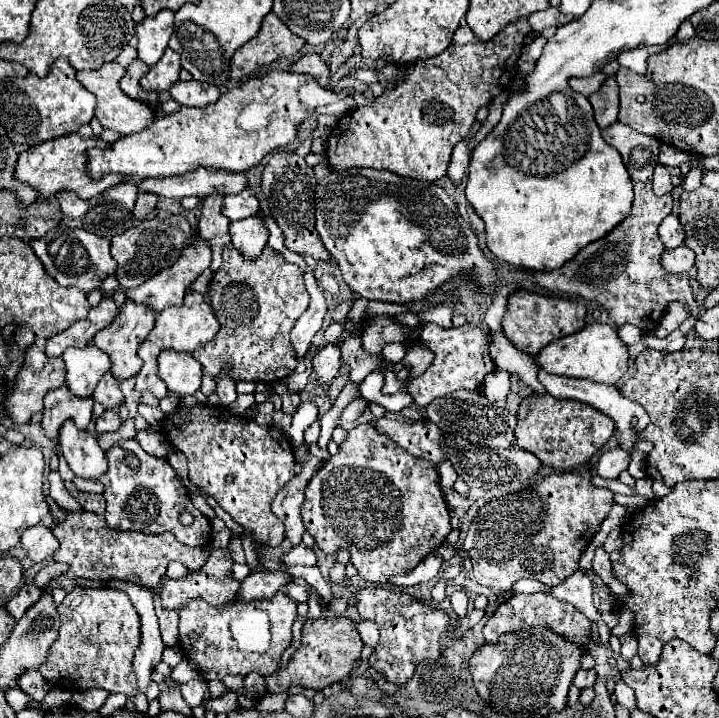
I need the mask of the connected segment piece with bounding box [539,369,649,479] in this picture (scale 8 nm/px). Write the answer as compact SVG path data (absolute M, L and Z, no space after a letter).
M539 369L539 381L543 383L543 387L547 389L549 395L557 397L557 399L573 399L573 401L581 401L581 403L587 403L595 409L599 409L601 413L609 415L613 421L615 421L615 427L619 431L619 443L621 443L621 449L629 451L631 453L631 465L629 465L629 473L635 477L635 479L641 479L645 477L645 453L639 453L639 451L633 451L633 443L637 441L637 433L649 425L649 415L645 413L645 409L637 403L633 403L631 399L625 399L617 387L613 385L605 385L605 383L595 383L595 381L585 381L585 379L573 379L573 377L561 377L561 375L549 375L545 373L543 369Z

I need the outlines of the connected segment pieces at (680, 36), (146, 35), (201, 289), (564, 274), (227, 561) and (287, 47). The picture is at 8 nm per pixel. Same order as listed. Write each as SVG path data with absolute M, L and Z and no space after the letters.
M685 19L683 23L681 23L681 27L679 27L679 31L675 33L675 43L685 43L685 41L689 41L689 39L693 39L693 35L695 35L695 29L693 29L693 25L689 23L689 19Z
M165 9L159 11L155 17L143 17L143 21L139 21L135 27L135 35L139 39L137 43L139 59L149 67L155 65L161 59L163 51L167 49L171 33L173 33L173 11Z
M205 269L195 281L193 281L193 285L189 287L191 291L197 291L197 293L201 293L201 295L207 295L207 287L209 287L209 283L211 283L211 277L213 277L213 271L211 269Z
M635 183L633 191L635 201L631 213L611 233L583 247L561 269L531 273L535 283L549 293L579 297L601 305L609 311L609 321L613 327L631 323L639 329L655 329L671 301L685 303L693 315L697 315L699 309L689 287L689 277L667 273L661 265L663 243L659 239L657 227L673 209L673 191L657 197L651 189L651 183Z
M213 549L211 557L209 557L209 563L205 563L201 571L195 571L193 575L183 577L183 579L163 577L161 585L157 589L159 597L161 597L161 605L165 609L179 609L181 605L185 605L185 601L195 601L195 599L205 599L213 607L225 605L227 601L231 601L235 597L235 593L239 589L239 581L235 581L233 575L231 575L231 565L233 565L233 559L231 559L229 551Z
M267 13L257 37L247 41L231 57L231 65L229 65L231 79L241 81L247 75L251 75L257 67L267 65L281 57L289 57L297 53L303 45L305 41L299 35L291 33L275 13Z

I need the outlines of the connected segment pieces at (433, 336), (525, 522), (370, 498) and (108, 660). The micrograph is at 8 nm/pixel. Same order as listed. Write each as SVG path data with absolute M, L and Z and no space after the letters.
M463 325L463 327L423 327L421 339L429 345L429 349L435 353L435 359L431 367L424 374L411 380L407 386L407 392L413 397L414 403L420 407L426 407L443 395L449 395L457 389L477 389L481 387L487 373L495 369L493 359L489 357L489 335L479 329L477 325Z
M589 469L569 471L569 473L553 473L543 477L541 483L535 483L525 489L499 489L499 497L495 497L489 505L481 507L477 517L473 519L467 537L463 541L463 551L473 561L473 575L479 585L509 591L517 579L529 577L537 579L545 585L559 585L565 577L577 571L577 561L581 553L587 549L591 539L595 537L599 525L607 517L613 507L613 491L593 487Z
M361 423L357 427L353 427L349 431L349 435L345 437L345 441L339 445L339 453L333 455L325 465L323 469L319 469L307 489L305 489L305 503L301 507L301 515L303 515L303 521L305 521L305 529L313 535L317 547L327 553L327 555L337 555L341 549L349 551L351 555L351 563L357 567L359 575L369 581L369 583L387 583L389 577L401 573L401 575L409 575L427 555L431 555L435 551L435 547L441 547L445 543L445 537L451 533L451 523L449 523L449 507L447 507L447 501L443 497L443 491L439 487L439 473L435 469L435 465L431 461L421 461L417 457L413 457L411 453L407 453L405 449L401 449L393 439L385 437L383 433L377 433L375 425L373 423Z
M77 587L65 595L57 613L61 621L59 637L39 669L41 675L55 687L69 691L97 687L109 693L137 695L133 657L141 641L141 623L131 599L117 589Z

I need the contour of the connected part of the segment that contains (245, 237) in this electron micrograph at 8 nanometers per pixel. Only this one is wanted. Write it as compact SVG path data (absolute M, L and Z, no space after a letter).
M261 215L233 221L229 225L229 233L233 239L231 243L249 259L255 259L261 253L261 249L267 245L267 237L269 237L269 229L265 227L265 221Z

